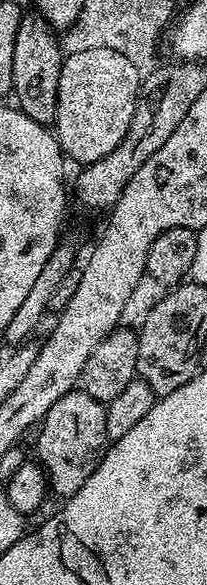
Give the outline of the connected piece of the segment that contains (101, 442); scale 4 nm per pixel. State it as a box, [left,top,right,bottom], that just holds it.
[36,389,110,497]

